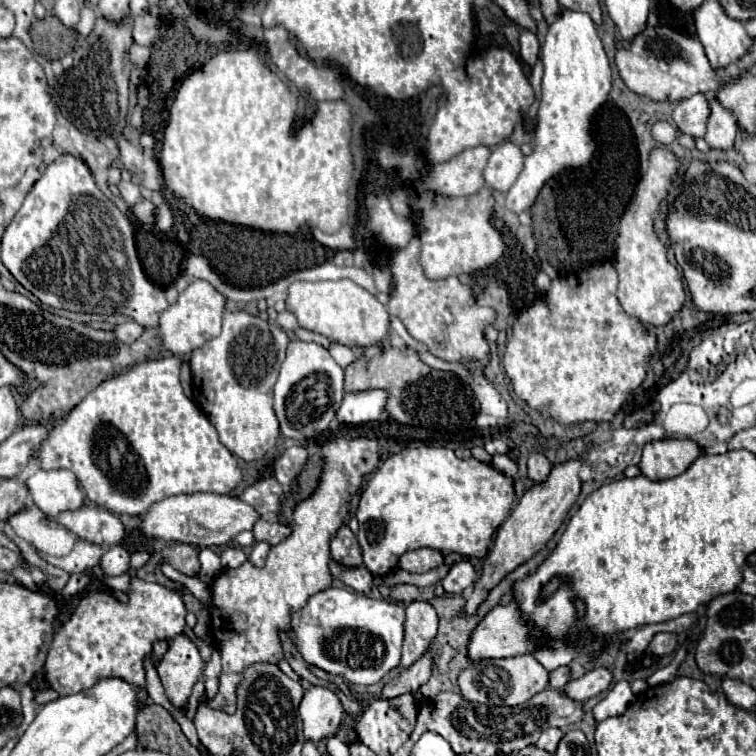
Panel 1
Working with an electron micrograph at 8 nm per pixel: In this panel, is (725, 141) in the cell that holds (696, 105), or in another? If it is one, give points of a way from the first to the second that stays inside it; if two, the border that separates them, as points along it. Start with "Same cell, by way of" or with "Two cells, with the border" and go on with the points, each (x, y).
Two cells, with the border (704, 137), (707, 131), (708, 117), (711, 115), (711, 103), (709, 102), (708, 95)

